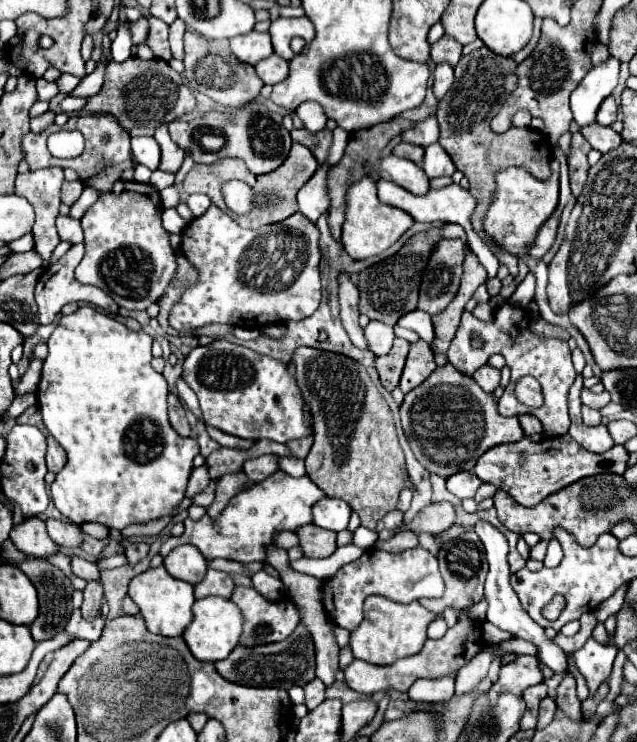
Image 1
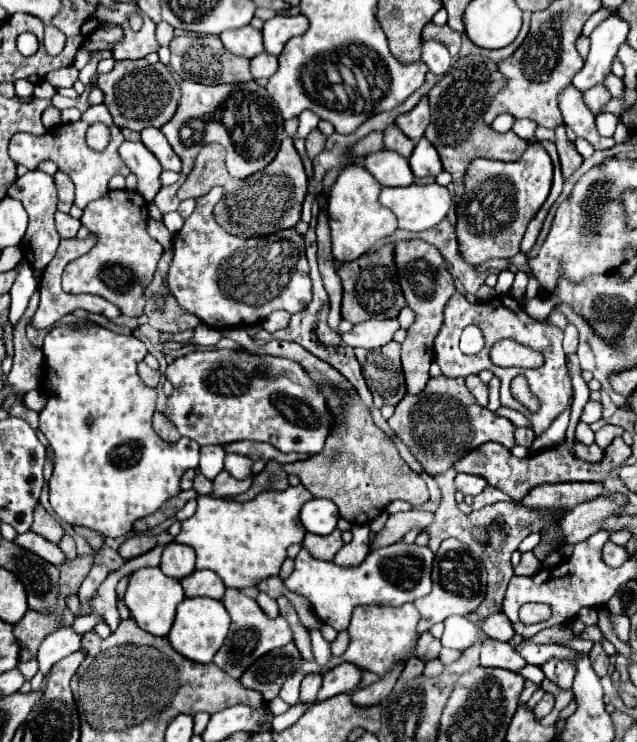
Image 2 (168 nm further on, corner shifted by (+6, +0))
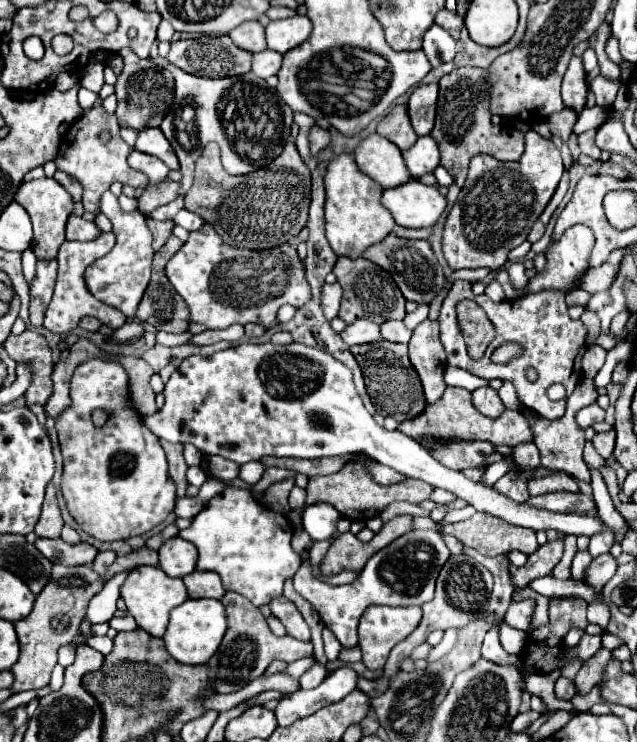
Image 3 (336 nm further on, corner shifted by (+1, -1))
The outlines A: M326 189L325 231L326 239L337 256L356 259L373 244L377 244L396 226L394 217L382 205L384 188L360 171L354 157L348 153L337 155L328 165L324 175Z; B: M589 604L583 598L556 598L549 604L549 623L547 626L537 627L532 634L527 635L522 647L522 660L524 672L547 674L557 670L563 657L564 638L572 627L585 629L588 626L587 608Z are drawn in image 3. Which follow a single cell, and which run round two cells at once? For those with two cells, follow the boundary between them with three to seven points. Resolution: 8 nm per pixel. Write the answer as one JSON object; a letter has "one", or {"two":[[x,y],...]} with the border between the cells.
{"A":"one","B":"one"}

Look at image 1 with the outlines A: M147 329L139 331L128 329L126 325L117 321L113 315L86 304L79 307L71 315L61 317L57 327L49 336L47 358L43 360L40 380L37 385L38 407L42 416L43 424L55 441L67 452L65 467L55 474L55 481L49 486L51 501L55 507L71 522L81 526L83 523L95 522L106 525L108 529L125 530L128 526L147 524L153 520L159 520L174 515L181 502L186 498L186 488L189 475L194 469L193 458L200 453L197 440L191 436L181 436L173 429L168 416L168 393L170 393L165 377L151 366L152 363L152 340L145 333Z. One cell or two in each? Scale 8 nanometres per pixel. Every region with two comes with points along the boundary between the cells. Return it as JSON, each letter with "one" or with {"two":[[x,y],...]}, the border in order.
{"A":"one"}

